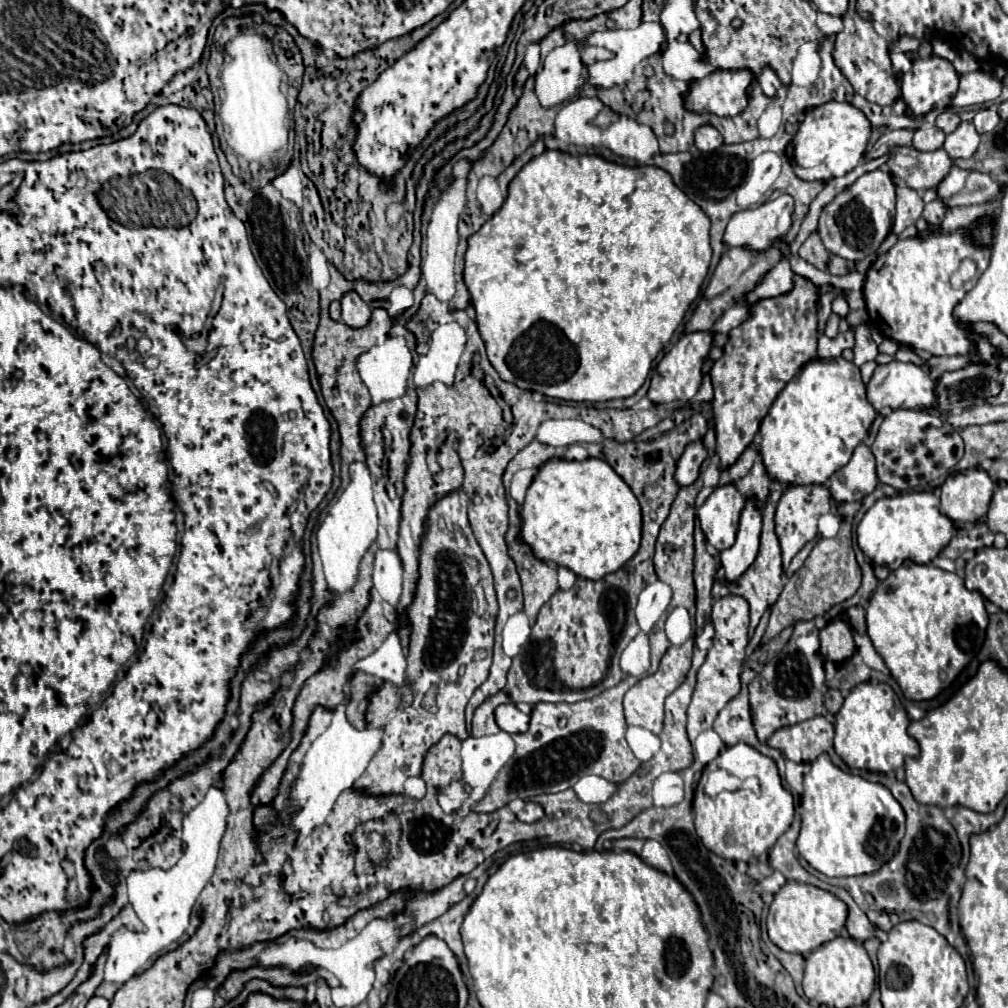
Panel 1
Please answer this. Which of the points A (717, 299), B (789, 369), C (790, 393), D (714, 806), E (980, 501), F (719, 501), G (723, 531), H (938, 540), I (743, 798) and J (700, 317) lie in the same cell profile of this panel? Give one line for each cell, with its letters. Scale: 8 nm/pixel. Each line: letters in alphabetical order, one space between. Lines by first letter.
A J
B
C
D I
E
F G
H

